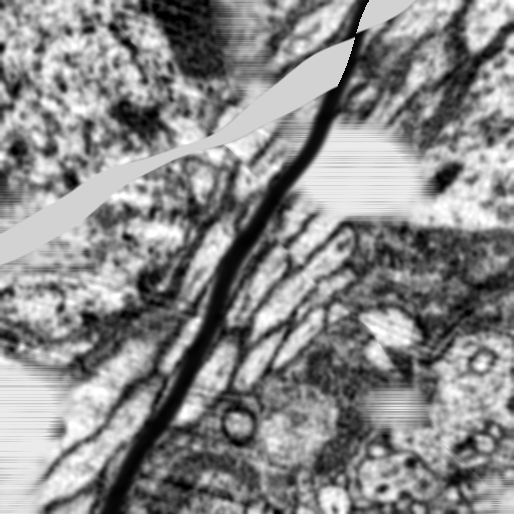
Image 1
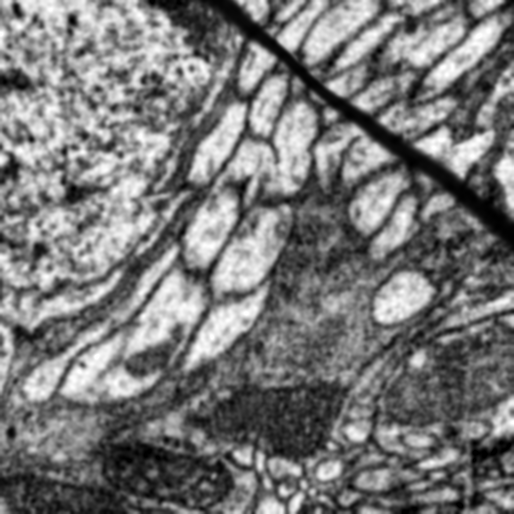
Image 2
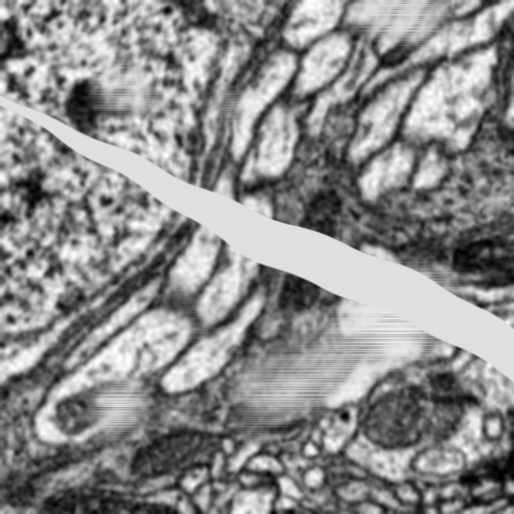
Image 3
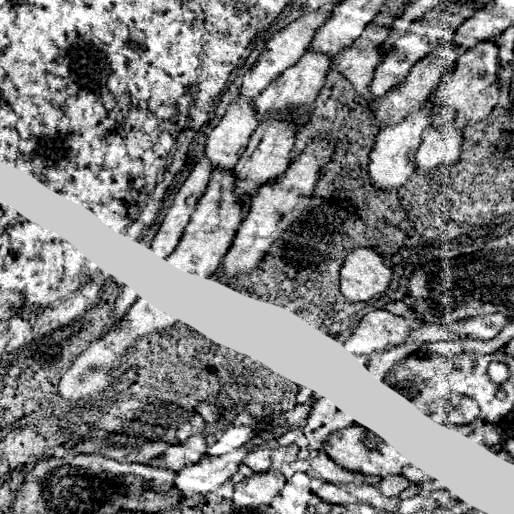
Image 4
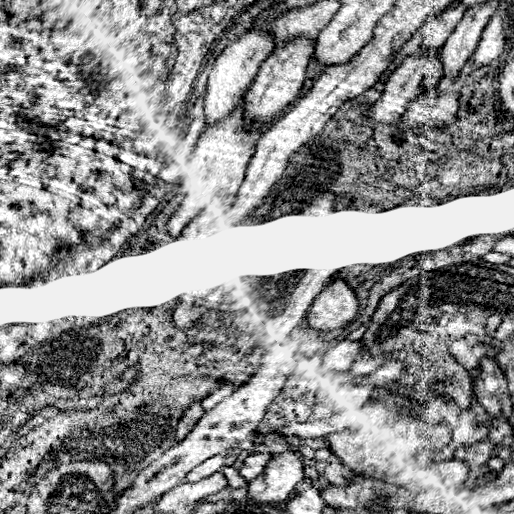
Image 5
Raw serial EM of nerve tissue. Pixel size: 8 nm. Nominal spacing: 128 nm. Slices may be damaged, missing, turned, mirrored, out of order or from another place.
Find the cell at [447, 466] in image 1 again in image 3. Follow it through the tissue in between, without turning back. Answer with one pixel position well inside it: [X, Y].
[445, 406]

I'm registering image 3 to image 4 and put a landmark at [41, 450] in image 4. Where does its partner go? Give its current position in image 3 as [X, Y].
[31, 478]

